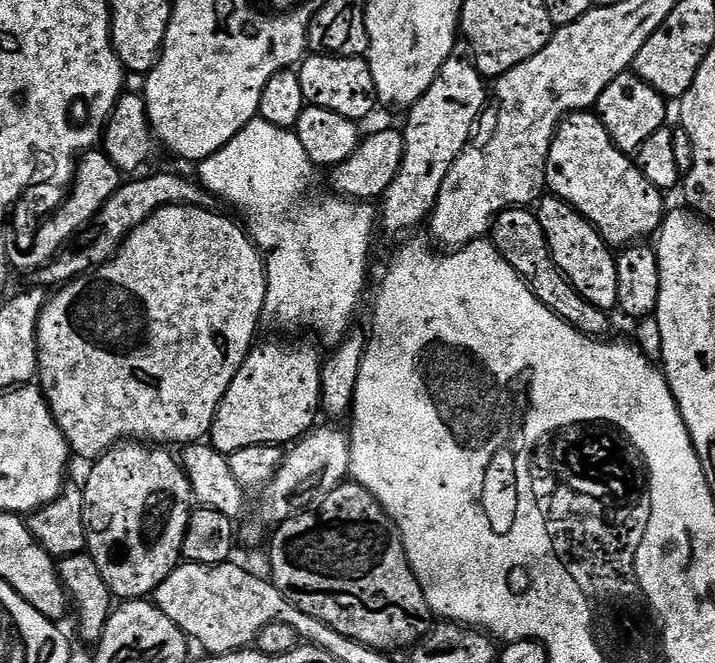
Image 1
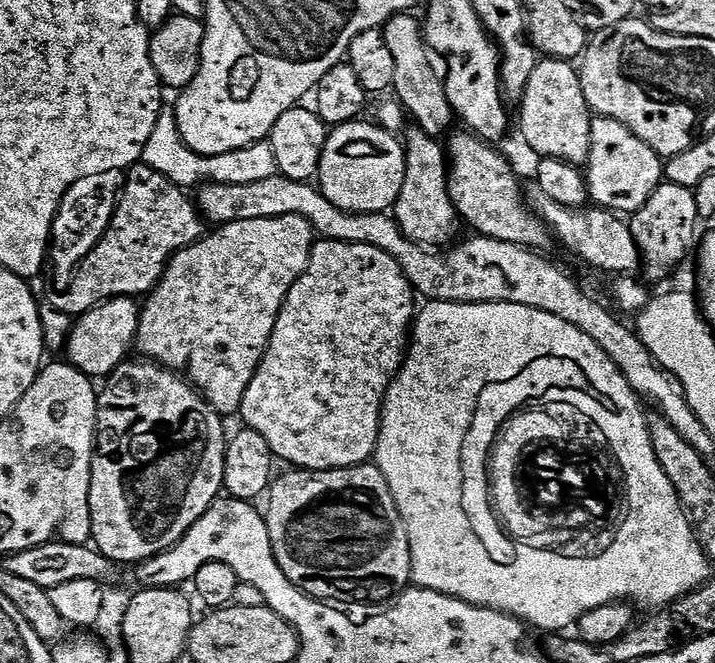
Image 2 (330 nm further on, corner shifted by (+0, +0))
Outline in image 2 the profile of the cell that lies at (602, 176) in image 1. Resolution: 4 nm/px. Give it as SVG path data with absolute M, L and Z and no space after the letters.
M544 58L536 63L518 104L520 132L525 142L537 152L537 157L587 165L594 113L582 94L580 73L569 61Z

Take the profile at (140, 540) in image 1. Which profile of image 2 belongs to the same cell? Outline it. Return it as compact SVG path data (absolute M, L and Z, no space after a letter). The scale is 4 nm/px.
M132 358L123 364L119 364L113 371L112 375L107 377L108 384L99 393L96 401L96 446L92 454L92 477L90 478L90 518L92 519L92 539L91 543L94 545L97 552L100 552L107 560L111 560L117 566L129 564L135 566L141 564L144 560L149 560L151 556L157 556L159 552L164 552L168 548L173 548L190 530L190 526L194 526L194 522L198 522L198 518L202 518L202 514L206 514L206 510L210 510L210 506L215 504L218 497L221 495L224 486L224 449L226 447L226 435L224 436L224 424L226 424L225 417L220 413L215 412L213 408L204 401L203 396L192 387L191 383L181 373L173 372L170 368L164 368L147 358Z

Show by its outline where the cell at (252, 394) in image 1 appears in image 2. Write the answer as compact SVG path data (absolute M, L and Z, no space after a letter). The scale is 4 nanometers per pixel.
M317 239L313 243L310 262L306 266L306 270L298 278L298 282L294 282L290 294L286 294L286 298L282 302L282 310L278 314L278 318L274 322L274 330L270 334L268 349L260 360L260 365L250 386L246 386L246 398L242 398L242 406L238 413L239 419L244 419L243 423L247 427L262 434L262 438L266 438L266 446L270 446L272 455L277 461L285 460L293 469L306 472L325 472L335 468L353 468L359 464L369 463L376 451L380 433L380 411L384 408L384 396L392 384L393 376L399 372L406 355L406 345L410 340L410 329L417 311L418 300L413 293L412 283L408 281L406 274L398 266L398 262L394 262L394 258L390 258L390 254L365 244Z

